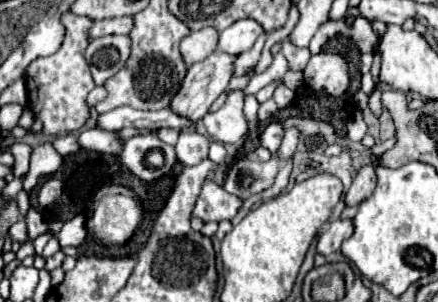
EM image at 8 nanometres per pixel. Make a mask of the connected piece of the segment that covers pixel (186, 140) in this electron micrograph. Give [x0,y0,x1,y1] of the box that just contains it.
[175,131,209,165]

